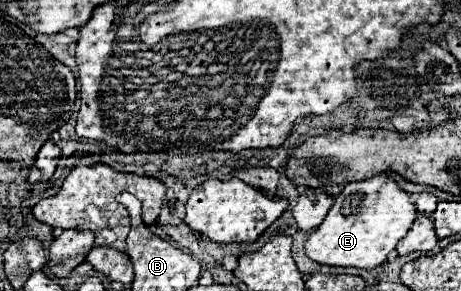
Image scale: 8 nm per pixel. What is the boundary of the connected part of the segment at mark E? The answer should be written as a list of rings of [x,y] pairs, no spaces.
[[[377,175],[367,181],[349,183],[335,199],[325,221],[305,241],[305,255],[321,265],[375,269],[395,249],[399,239],[407,235],[417,217],[409,195],[397,187],[387,175]]]

